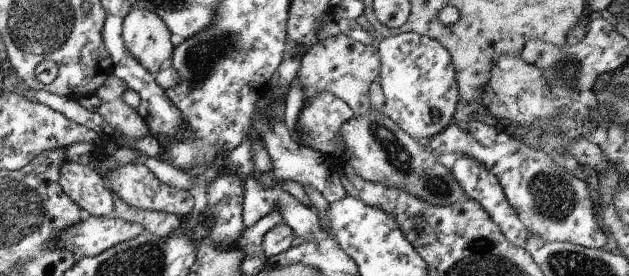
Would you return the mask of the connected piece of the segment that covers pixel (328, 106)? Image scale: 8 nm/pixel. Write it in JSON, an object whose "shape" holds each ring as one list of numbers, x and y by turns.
{"shape":[[325,92,324,95,321,94,321,97,318,96,311,100,309,106,304,105,301,114,298,116,298,126,296,126,296,135,293,139,297,140,304,147,322,153,331,161,336,159,338,162,344,163,345,142,341,136,341,129,347,121,353,118,353,115,353,111,345,101]]}

